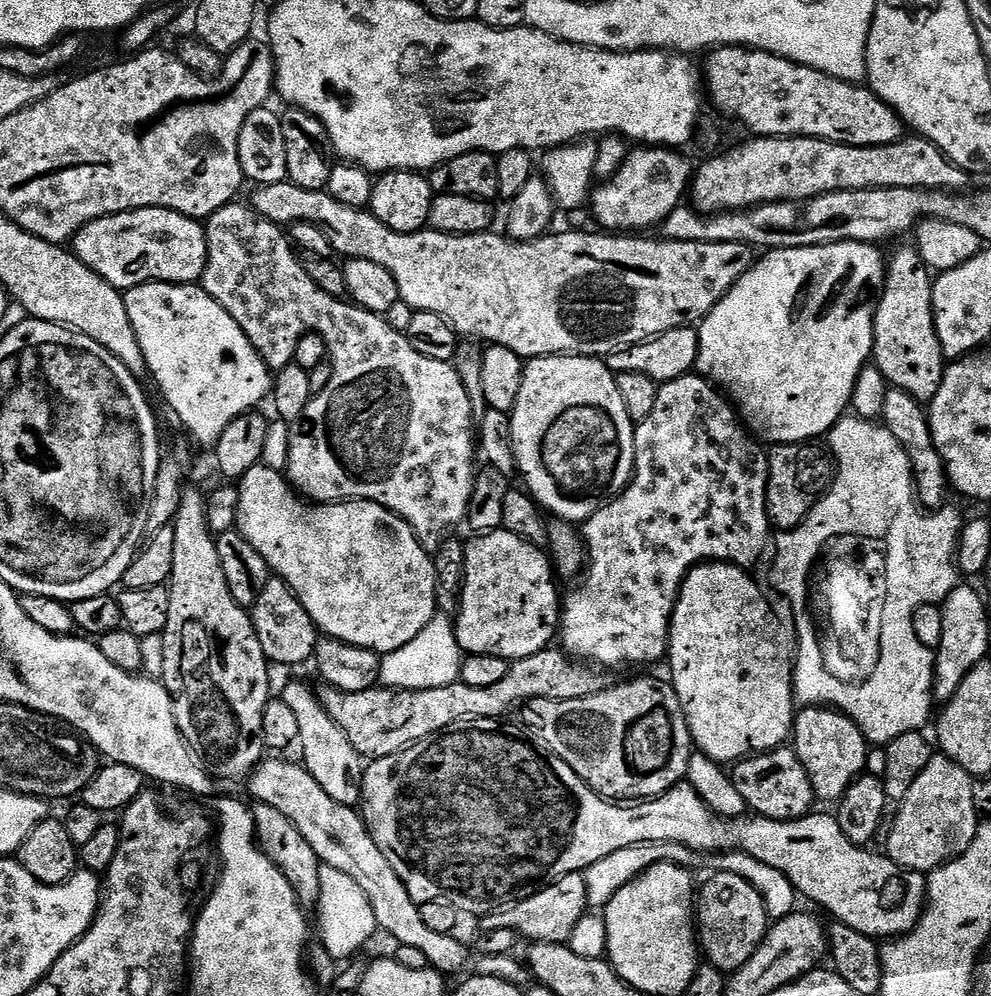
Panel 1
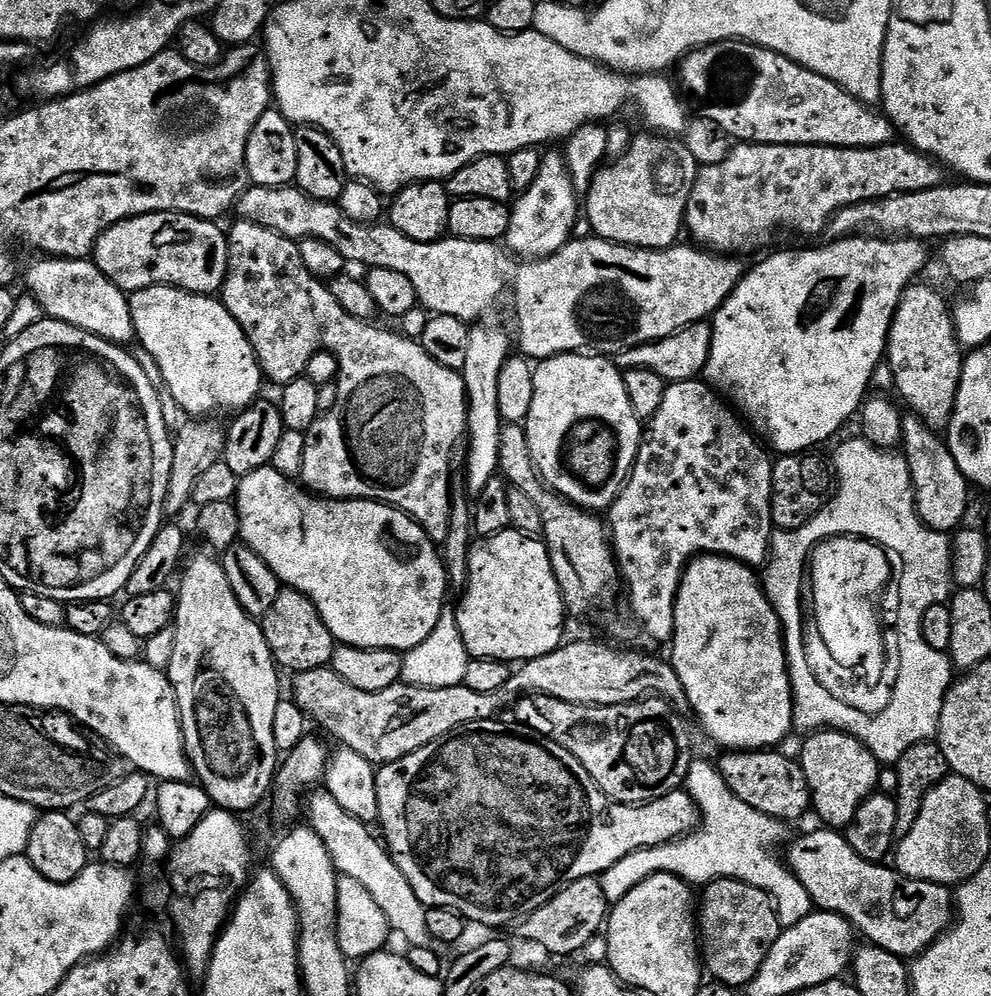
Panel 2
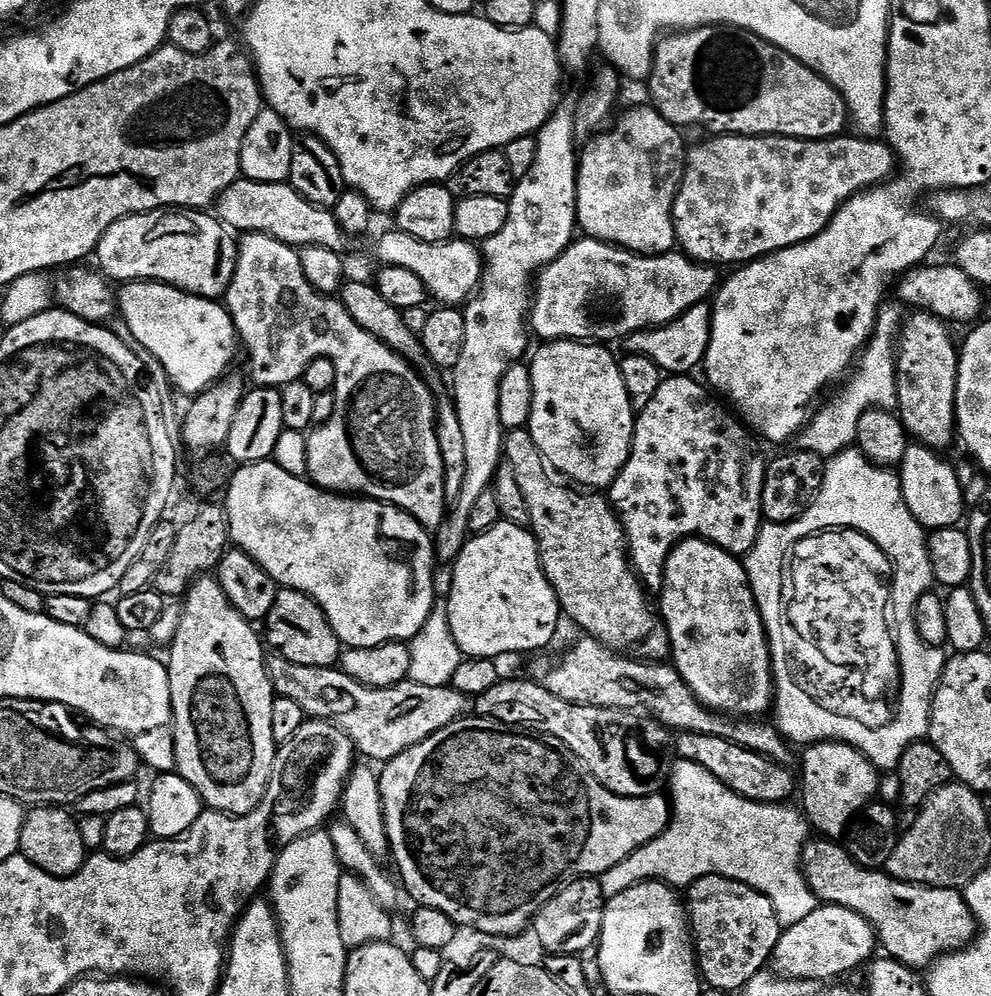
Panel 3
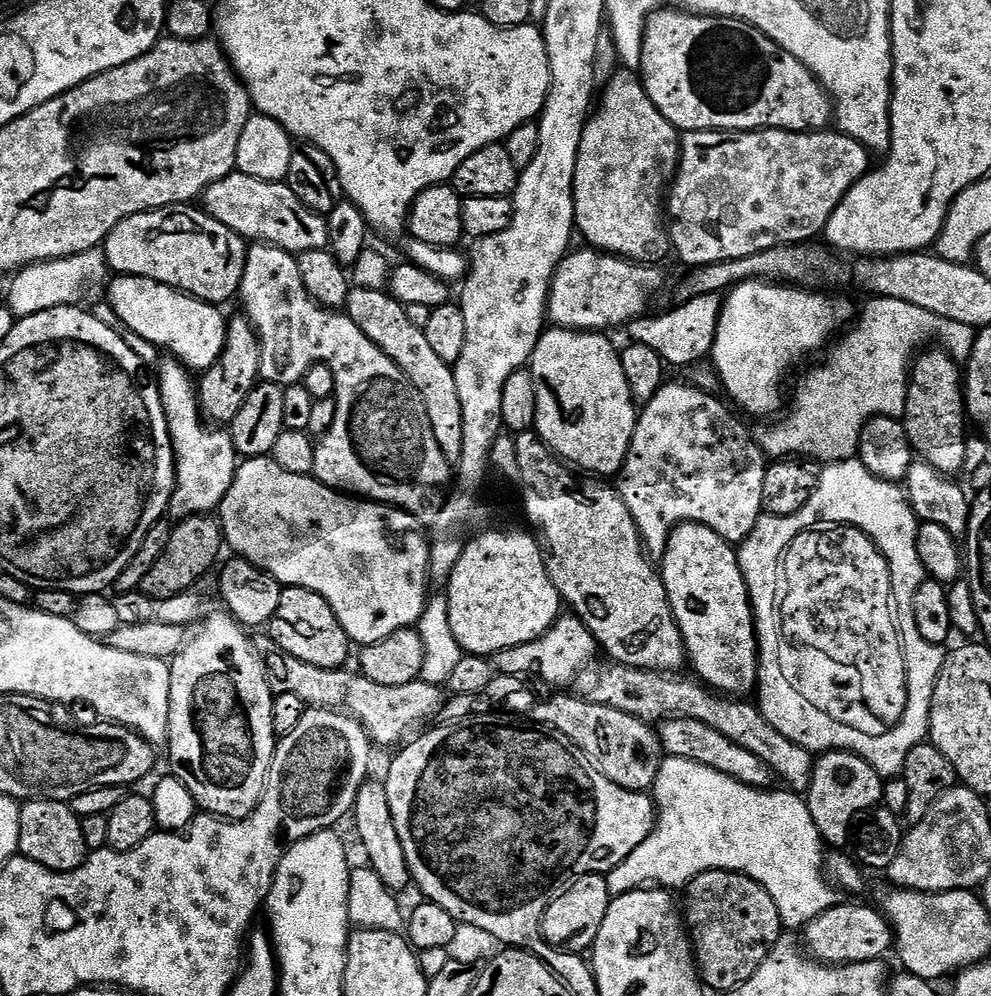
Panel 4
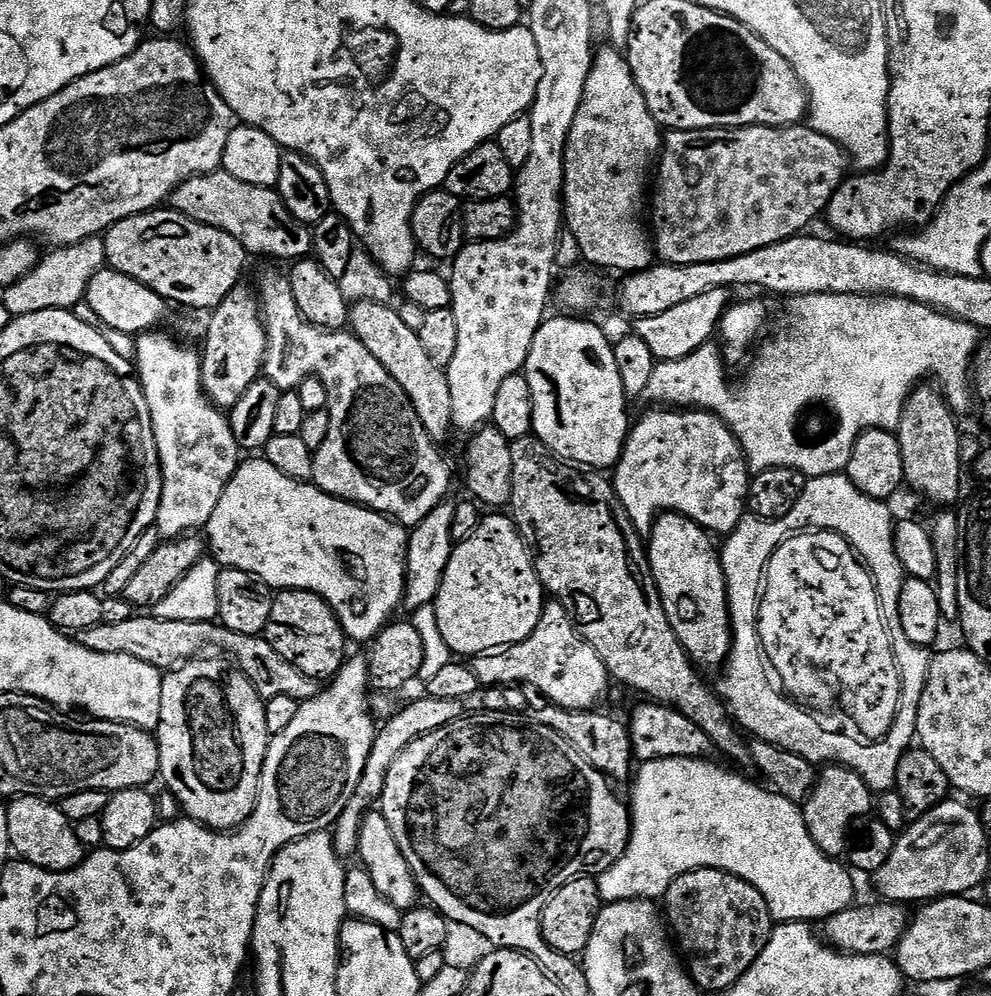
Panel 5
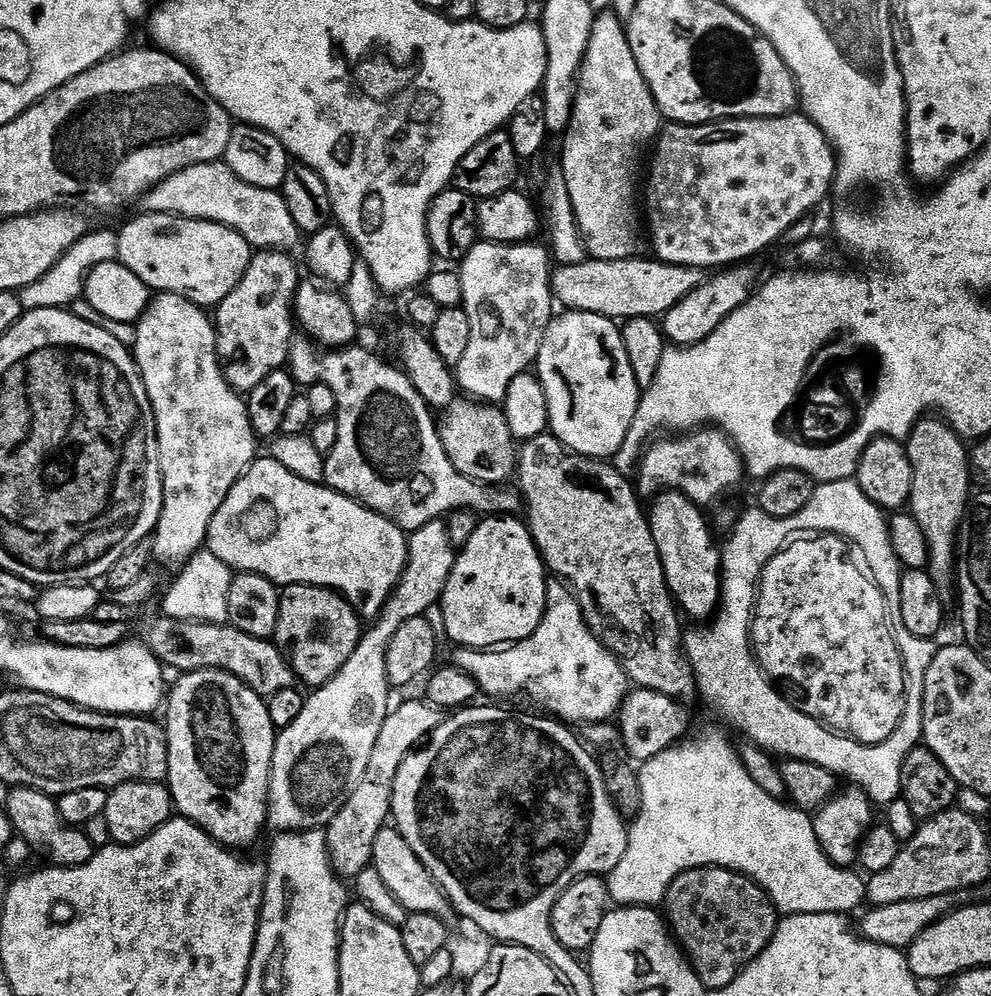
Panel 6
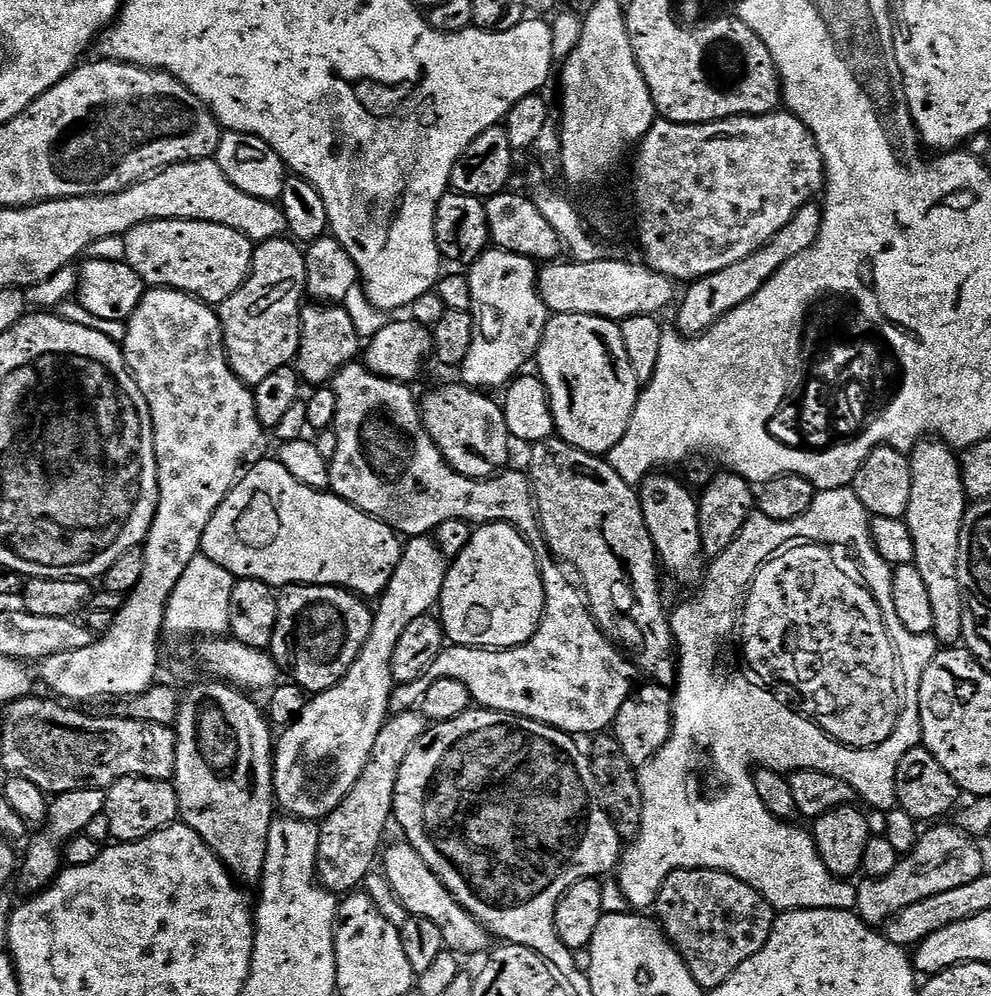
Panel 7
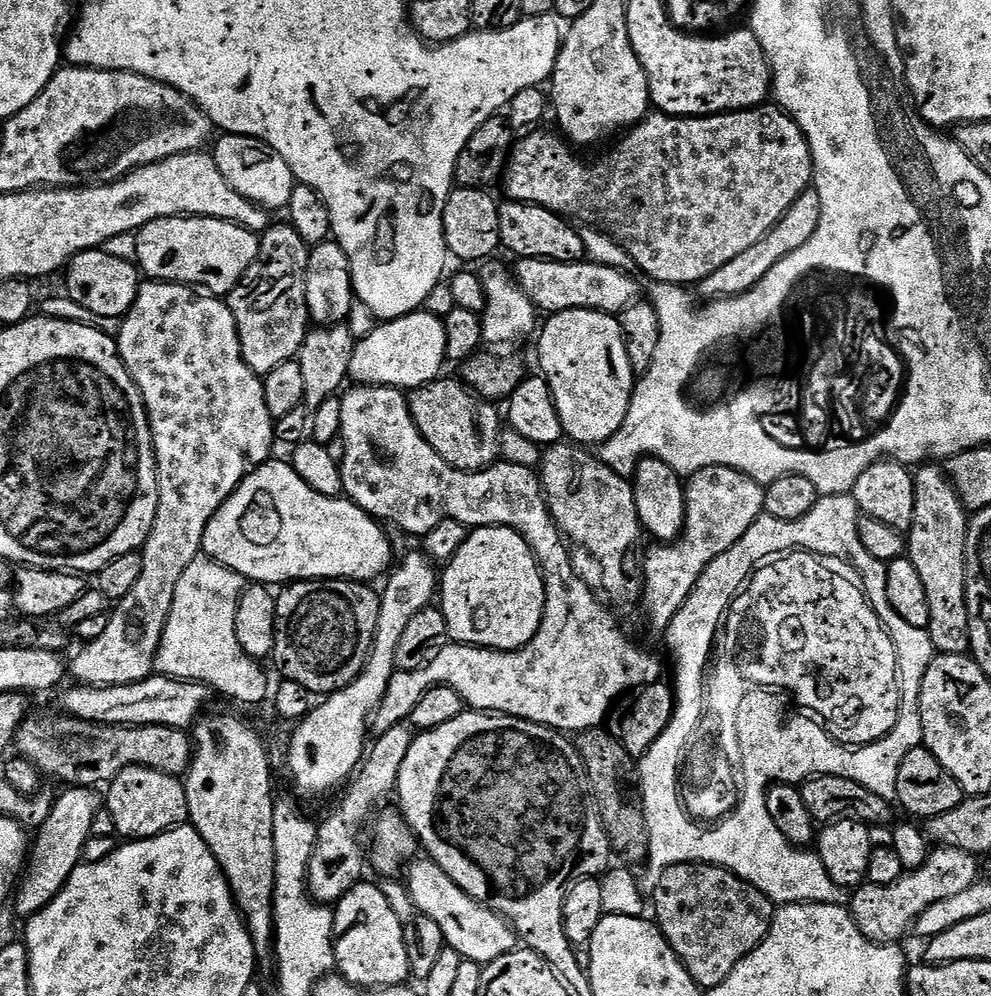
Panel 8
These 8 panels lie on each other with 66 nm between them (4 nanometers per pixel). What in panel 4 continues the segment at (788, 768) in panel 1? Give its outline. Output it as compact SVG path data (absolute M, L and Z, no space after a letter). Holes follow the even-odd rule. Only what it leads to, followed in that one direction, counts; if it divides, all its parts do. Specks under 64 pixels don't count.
M694 718L662 720L658 724L658 735L665 757L686 758L690 762L705 764L710 766L710 770L718 770L718 774L726 774L750 788L768 790L773 787L772 768L766 766L766 762L762 762L758 754L750 754L750 750L730 742L726 734L718 734L718 730L706 726L706 722L698 722Z

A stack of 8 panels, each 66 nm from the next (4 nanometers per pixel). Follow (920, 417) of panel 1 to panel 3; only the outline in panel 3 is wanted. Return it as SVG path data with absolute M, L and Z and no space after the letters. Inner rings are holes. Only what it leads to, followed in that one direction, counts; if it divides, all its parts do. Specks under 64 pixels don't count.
M909 443L903 462L898 466L900 485L907 510L927 531L957 527L965 517L964 492L955 470L935 449Z

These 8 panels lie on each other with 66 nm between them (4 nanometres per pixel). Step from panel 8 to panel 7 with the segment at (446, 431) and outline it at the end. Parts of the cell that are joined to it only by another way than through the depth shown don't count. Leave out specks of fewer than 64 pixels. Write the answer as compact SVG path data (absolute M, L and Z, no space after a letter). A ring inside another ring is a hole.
M463 382L456 384L444 384L441 388L432 388L425 394L424 400L419 401L420 421L424 423L424 428L430 434L430 438L438 446L438 450L443 454L444 461L452 467L458 474L468 476L472 480L486 480L496 475L497 472L507 469L508 464L508 444L510 437L503 407L491 400L491 395L475 388L469 388Z

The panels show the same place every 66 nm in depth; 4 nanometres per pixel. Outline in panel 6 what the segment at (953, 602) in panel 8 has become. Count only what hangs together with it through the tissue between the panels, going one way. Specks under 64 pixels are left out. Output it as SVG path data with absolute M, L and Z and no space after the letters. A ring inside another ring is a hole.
M922 418L914 426L906 441L908 457L912 463L912 498L910 514L918 522L928 547L927 572L931 574L938 594L946 602L954 596L954 585L958 580L958 537L962 521L970 507L968 487L973 487L970 452L961 436L940 418Z

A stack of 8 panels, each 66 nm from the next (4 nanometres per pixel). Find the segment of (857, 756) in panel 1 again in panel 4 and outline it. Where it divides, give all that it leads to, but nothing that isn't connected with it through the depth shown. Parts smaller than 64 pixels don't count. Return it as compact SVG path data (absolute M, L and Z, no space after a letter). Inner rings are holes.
M825 752L815 757L812 784L807 790L808 809L818 834L832 850L848 847L848 831L860 812L869 812L882 801L885 781L862 758L852 752Z

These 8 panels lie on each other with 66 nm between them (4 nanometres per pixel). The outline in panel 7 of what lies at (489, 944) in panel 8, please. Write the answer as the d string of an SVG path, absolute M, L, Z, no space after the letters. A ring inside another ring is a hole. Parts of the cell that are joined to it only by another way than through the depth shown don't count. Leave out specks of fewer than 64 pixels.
M389 843L383 849L382 864L384 860L384 867L382 867L382 873L389 880L393 893L405 907L409 916L430 918L430 922L434 922L434 926L438 926L438 930L442 930L445 949L451 950L453 953L482 951L487 946L488 940L490 941L488 929L483 924L479 924L454 899L450 890L446 890L446 886L442 886L440 879L432 873L430 866L426 866L426 862L422 862L422 858L412 849L411 844L399 843L392 845Z

